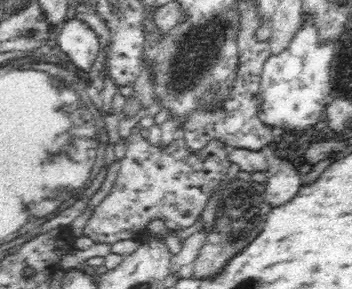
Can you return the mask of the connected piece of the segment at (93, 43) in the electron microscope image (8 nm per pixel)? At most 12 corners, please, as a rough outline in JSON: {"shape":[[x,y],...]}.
{"shape":[[73,17],[64,21],[58,53],[86,74],[100,51],[98,34]]}

